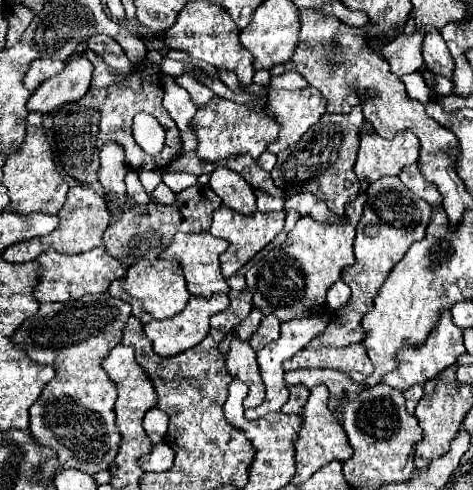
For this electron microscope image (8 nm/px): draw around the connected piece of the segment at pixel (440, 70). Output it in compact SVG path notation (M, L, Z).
M424 27L422 57L428 71L432 71L434 75L452 77L452 57L448 55L448 47L436 27Z

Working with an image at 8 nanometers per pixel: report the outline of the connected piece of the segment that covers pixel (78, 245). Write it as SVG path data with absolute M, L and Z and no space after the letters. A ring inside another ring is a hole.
M74 185L68 189L66 203L58 213L60 223L56 231L52 231L46 237L36 237L30 241L20 241L12 247L6 249L4 259L10 263L24 263L24 261L34 261L42 251L46 249L56 249L58 253L86 253L94 247L102 247L102 233L106 231L110 223L110 213L106 207L106 201L88 185Z

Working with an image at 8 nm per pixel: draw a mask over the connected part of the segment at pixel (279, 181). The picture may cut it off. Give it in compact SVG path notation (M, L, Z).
M356 105L348 115L326 113L320 123L310 127L300 143L286 147L278 153L278 163L272 169L272 179L282 191L312 191L322 199L332 213L344 217L346 203L356 199L360 191L360 181L354 173L354 163L358 155L358 131L364 125L362 107Z

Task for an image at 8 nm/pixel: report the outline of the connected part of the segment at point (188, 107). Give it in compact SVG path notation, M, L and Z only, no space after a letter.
M164 75L164 109L170 113L172 121L180 129L184 153L196 149L196 135L192 131L192 119L196 115L196 105L192 103L186 89L178 87L174 77Z

